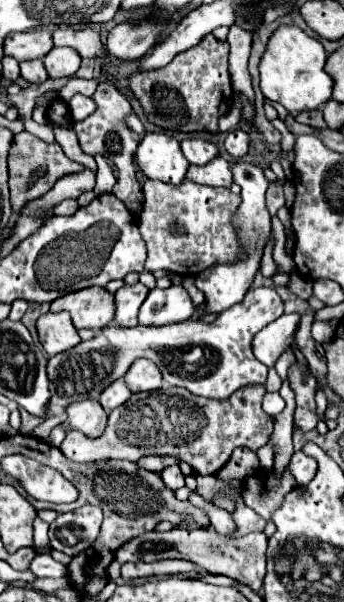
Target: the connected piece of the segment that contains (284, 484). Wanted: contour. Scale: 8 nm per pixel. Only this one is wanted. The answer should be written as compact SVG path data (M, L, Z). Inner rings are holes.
M287 471L283 473L283 479L279 483L275 481L273 473L257 473L255 477L245 481L243 501L269 521L271 513L277 509L277 505L283 503L285 495L291 489L295 489L295 479Z

